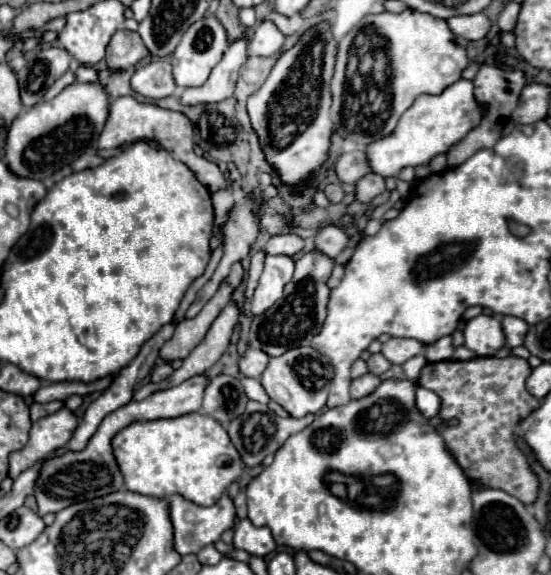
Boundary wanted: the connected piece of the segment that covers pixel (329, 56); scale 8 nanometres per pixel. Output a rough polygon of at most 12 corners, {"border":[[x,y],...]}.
{"border":[[311,27],[247,99],[279,181],[329,159],[337,41]]}

